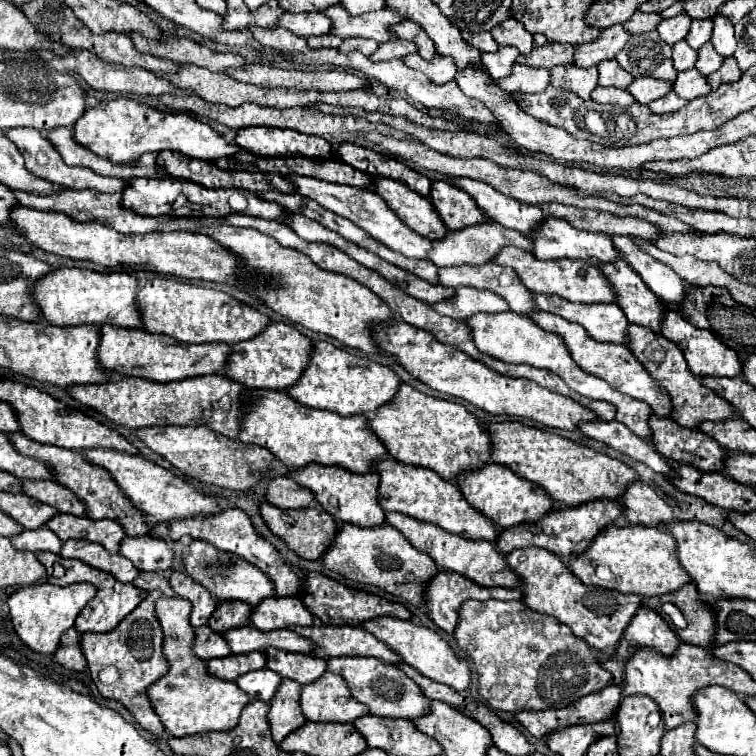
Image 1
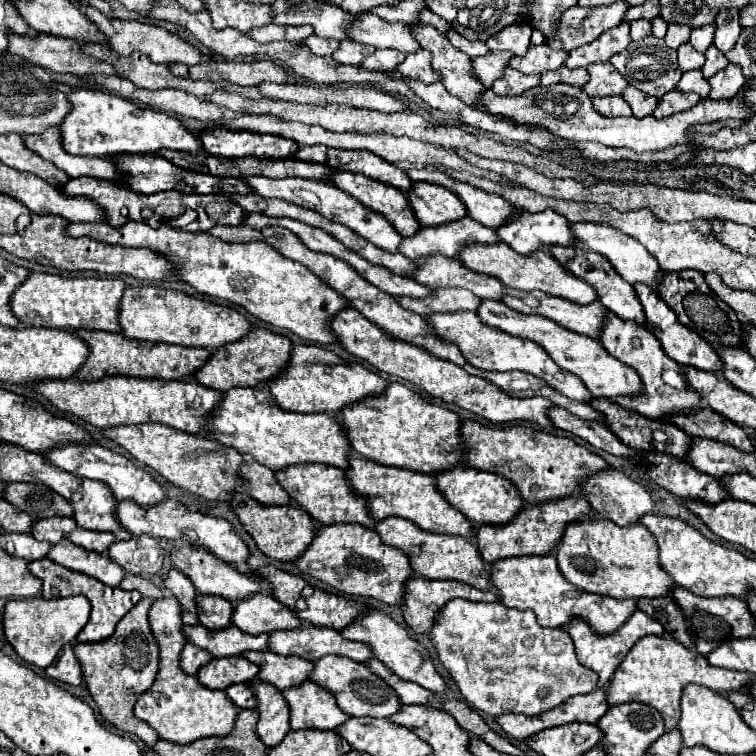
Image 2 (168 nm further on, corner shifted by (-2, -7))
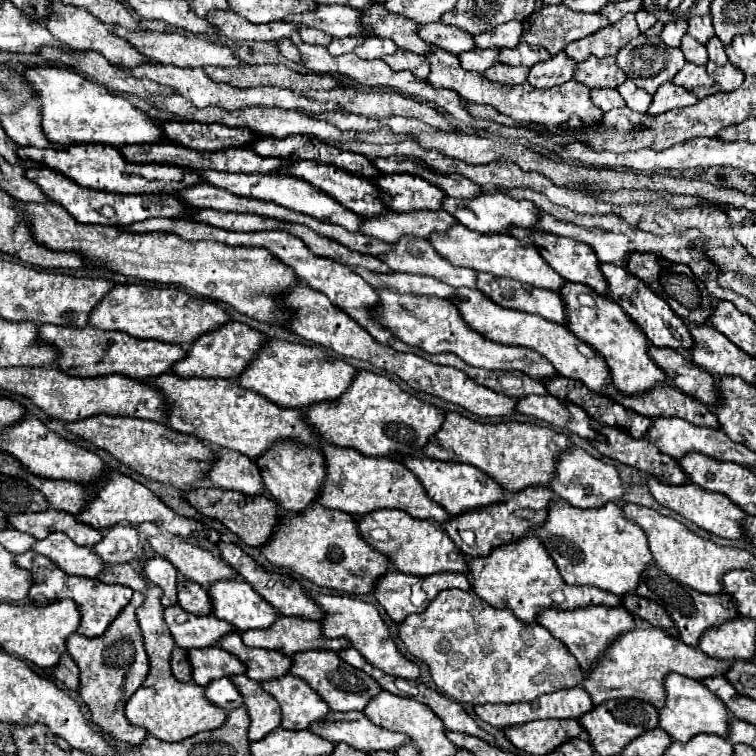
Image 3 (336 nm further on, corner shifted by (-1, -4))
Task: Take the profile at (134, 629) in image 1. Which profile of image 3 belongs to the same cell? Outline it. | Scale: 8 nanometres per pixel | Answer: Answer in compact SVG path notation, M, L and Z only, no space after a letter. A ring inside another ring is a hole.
M134 592L126 608L118 614L118 618L106 628L106 632L98 638L86 638L82 634L72 634L66 640L66 650L80 668L80 698L90 708L92 722L100 726L106 734L116 740L138 746L146 738L146 730L132 726L124 716L124 706L128 698L140 688L144 678L148 676L148 654L144 650L140 626L136 622L136 608L144 602L142 592Z

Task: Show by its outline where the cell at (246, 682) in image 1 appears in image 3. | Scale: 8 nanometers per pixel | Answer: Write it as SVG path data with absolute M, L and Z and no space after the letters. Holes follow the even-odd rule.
M218 678L214 682L210 682L206 688L204 688L204 696L218 708L222 710L234 710L234 708L240 708L244 702L242 702L242 696L238 692L238 688L228 680L228 678Z

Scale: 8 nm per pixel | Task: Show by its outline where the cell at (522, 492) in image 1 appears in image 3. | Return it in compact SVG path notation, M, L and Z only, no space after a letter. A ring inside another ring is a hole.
M394 454L392 458L396 458L398 462L402 462L404 466L410 466L410 470L416 474L416 478L422 482L426 494L440 504L448 514L462 514L466 510L474 510L474 508L482 508L482 506L490 506L492 502L498 502L504 498L502 488L498 482L494 482L490 476L486 476L482 470L478 470L476 466L470 464L460 464L460 462L442 462L442 460L432 460L428 456L410 456L410 458L402 458L400 454Z

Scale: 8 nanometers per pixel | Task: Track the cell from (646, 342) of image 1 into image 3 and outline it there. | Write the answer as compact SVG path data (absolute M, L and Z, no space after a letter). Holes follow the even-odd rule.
M566 282L558 290L558 294L560 294L560 298L564 300L564 306L566 306L566 328L576 338L590 344L598 354L602 354L602 358L608 362L612 382L620 392L640 394L640 392L646 392L646 390L654 388L656 384L668 380L666 374L648 356L648 340L646 340L644 332L622 312L622 308L616 302L612 302L610 298L606 298L602 294L596 294L594 290L590 290L590 286L574 284L574 282ZM578 292L592 294L592 298L596 300L596 306L594 308L580 306L580 302L576 300Z

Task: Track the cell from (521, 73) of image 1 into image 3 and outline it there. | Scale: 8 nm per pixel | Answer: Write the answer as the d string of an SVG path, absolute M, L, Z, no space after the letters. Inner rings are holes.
M498 62L498 64L490 66L490 70L484 70L482 74L484 74L488 80L492 80L492 82L516 86L516 84L526 82L528 68L526 68L526 66L508 66L508 64L500 64L500 62Z

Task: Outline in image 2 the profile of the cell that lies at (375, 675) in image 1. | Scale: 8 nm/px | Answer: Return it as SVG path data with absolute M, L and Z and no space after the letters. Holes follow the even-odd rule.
M327 655L315 661L313 665L315 669L309 679L329 689L335 695L337 705L353 717L391 717L399 713L399 709L403 707L395 691L381 677L375 677L375 673L371 673L371 669L367 669L365 663L357 663L347 657L339 657L339 655Z

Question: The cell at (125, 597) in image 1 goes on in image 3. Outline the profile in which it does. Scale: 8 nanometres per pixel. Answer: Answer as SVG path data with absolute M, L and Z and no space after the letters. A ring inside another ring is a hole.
M28 550L26 554L18 554L16 556L16 566L26 568L32 572L32 588L30 588L30 602L36 606L46 606L64 598L70 598L76 602L78 612L82 616L82 622L78 626L78 634L88 636L88 638L96 638L102 636L104 630L112 624L112 620L120 614L120 610L130 602L132 598L132 590L128 586L118 586L118 584L102 584L96 578L82 578L82 576L68 576L66 572L62 572L54 562L50 562L46 556L36 554L32 550Z

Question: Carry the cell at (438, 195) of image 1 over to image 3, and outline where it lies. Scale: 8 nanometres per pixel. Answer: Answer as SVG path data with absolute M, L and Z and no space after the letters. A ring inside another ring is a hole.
M382 174L374 184L382 190L382 202L394 212L440 210L446 196L434 184L414 174Z

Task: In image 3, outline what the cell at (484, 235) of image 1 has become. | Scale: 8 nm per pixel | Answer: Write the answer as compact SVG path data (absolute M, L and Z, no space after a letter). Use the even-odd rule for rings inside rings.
M426 210L414 214L382 214L382 218L362 218L360 232L382 242L396 242L402 234L412 234L420 238L428 238L430 232L444 232L456 224L456 218L450 216L446 210Z

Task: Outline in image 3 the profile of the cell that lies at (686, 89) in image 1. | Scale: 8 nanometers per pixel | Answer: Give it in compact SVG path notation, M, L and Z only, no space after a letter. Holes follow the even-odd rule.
M686 62L684 68L674 76L672 80L676 86L682 86L686 90L692 90L696 86L710 86L710 76L706 72L704 66L698 66L698 64L692 64L692 62Z

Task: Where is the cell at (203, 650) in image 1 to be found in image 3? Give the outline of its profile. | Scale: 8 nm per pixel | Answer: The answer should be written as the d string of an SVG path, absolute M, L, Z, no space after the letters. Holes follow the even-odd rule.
M176 646L172 650L170 666L172 666L172 674L174 674L176 680L180 680L180 682L190 682L192 680L192 666L190 666L190 662L186 658L186 650Z

